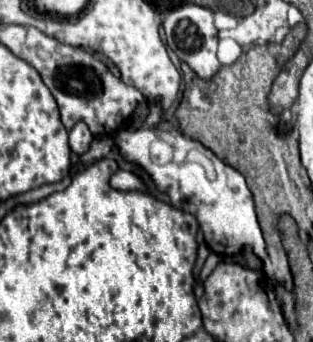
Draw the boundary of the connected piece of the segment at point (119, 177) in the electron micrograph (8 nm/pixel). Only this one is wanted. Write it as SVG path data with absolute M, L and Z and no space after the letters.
M116 171L112 177L110 177L110 185L118 191L132 191L132 189L140 189L144 191L144 183L138 179L138 175L134 173L128 173L128 171Z

